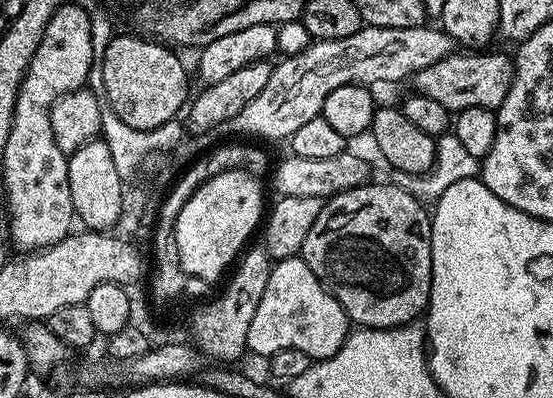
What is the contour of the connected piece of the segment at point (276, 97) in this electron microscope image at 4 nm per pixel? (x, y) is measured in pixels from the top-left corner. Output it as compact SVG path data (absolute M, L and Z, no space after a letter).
M430 24L413 28L364 25L353 36L345 36L341 40L312 41L302 52L284 57L283 63L272 69L269 84L265 84L265 88L261 88L261 92L257 92L257 96L253 96L253 100L249 100L249 104L245 104L245 108L230 119L229 126L239 133L236 135L251 140L289 140L301 124L322 115L325 96L329 96L333 88L410 79L420 70L448 57L456 46L442 28L435 27L434 30Z

